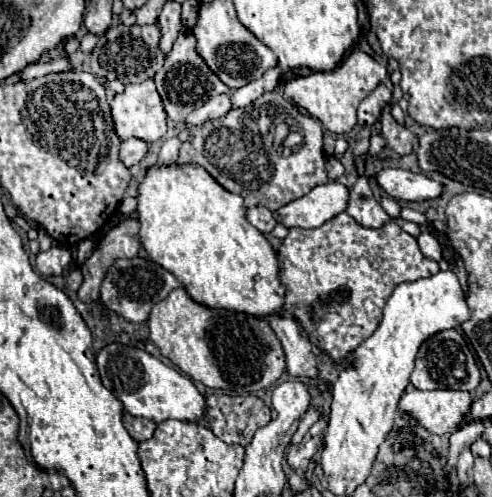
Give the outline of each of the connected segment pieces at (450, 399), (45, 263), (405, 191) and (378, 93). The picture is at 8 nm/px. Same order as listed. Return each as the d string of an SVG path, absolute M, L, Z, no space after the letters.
M414 390L400 398L398 410L410 416L412 424L424 426L430 434L452 434L472 404L472 394L462 390Z
M50 248L36 256L36 266L44 276L62 274L62 270L70 264L70 252L66 248Z
M382 168L374 174L376 184L396 200L426 200L442 192L442 184L402 168Z
M384 84L376 86L376 90L368 94L358 106L358 124L372 126L380 118L382 108L390 104L390 100L392 100L392 92Z

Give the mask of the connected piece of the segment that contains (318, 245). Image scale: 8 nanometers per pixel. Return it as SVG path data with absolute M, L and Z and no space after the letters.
M346 212L314 230L290 228L278 250L278 266L280 280L286 288L284 310L298 320L308 340L336 362L348 360L354 348L372 336L382 320L382 308L398 284L428 278L440 270L434 260L420 252L416 238L404 232L396 222L386 222L382 228L364 228Z

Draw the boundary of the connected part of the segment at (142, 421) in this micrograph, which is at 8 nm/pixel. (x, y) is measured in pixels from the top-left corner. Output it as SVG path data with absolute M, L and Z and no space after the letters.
M128 412L124 414L124 428L128 430L128 434L136 440L136 442L144 442L144 440L150 440L150 436L154 434L156 430L156 424L152 420L146 420L146 418L136 418L136 416L130 416Z

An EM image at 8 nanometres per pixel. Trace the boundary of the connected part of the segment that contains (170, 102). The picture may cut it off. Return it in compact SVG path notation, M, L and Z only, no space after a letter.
M182 28L178 40L174 42L172 52L166 56L166 62L162 66L164 82L156 84L156 90L158 90L158 94L162 98L162 104L164 104L164 110L166 110L168 118L174 120L174 122L184 122L186 116L194 108L206 104L206 100L210 100L218 94L228 94L230 92L230 88L224 86L220 82L220 78L214 72L210 72L210 68L204 64L204 60L194 52L194 44L196 44L196 40L194 40L192 32L188 28Z

